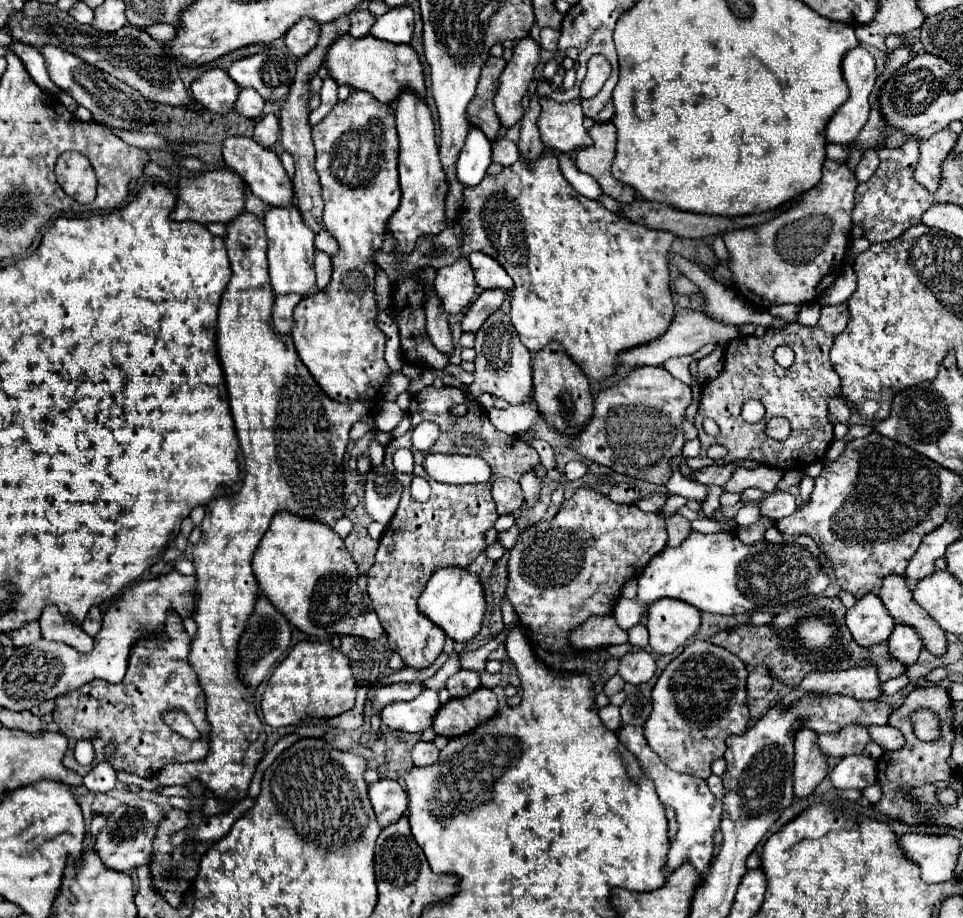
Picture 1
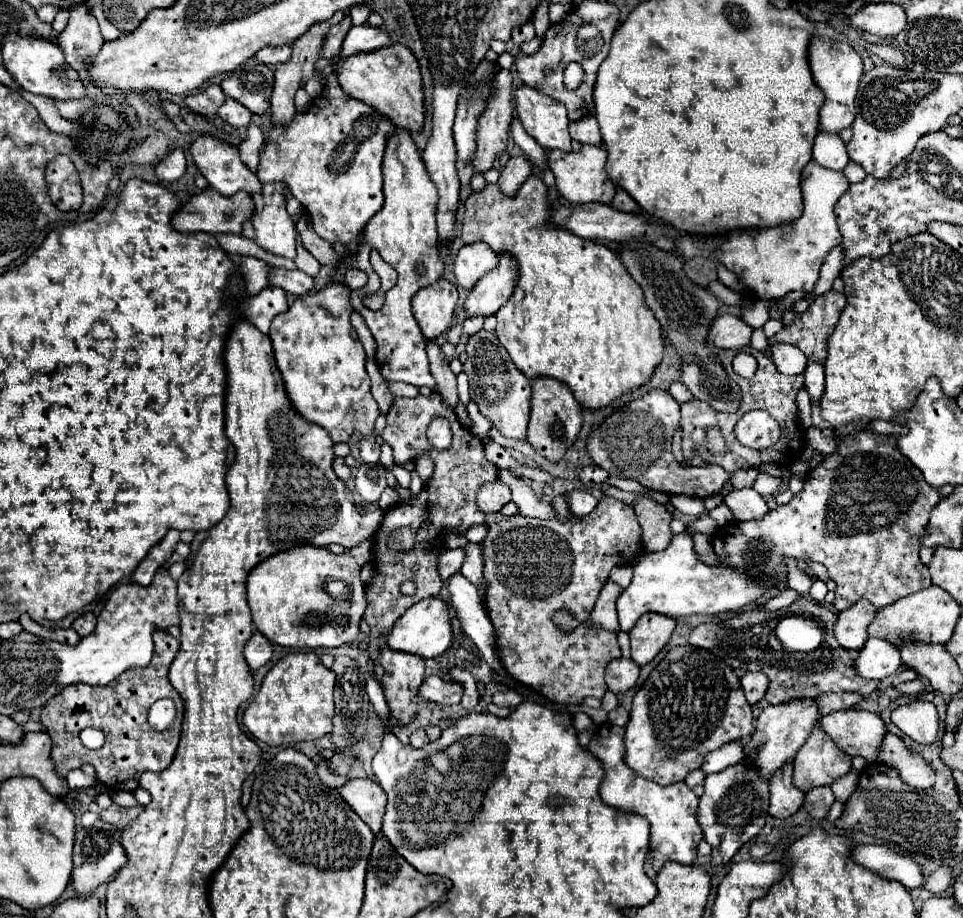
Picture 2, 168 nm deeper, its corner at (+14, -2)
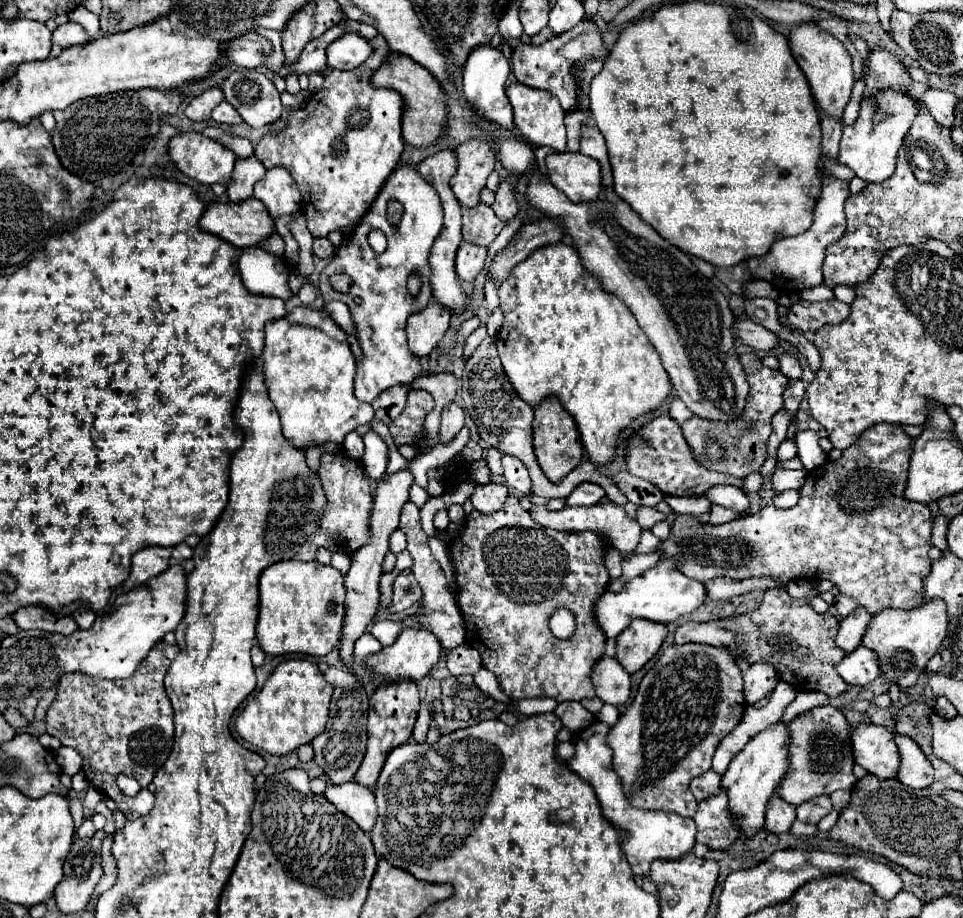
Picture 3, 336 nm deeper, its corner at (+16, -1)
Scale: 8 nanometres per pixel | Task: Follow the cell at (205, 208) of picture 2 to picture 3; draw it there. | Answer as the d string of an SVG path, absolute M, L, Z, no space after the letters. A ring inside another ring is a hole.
M252 197L250 201L242 201L242 203L212 203L204 211L204 215L200 219L200 227L204 231L218 235L220 239L228 241L230 245L234 245L238 249L244 249L244 247L252 247L252 245L262 245L274 233L274 219L268 215L262 201L256 201Z

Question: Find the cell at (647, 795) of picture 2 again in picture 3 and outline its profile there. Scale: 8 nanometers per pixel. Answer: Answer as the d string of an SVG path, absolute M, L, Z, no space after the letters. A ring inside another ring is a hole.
M594 721L590 727L582 729L576 735L576 751L574 755L566 761L566 765L584 781L588 781L596 793L596 799L600 803L602 815L606 821L610 821L616 829L622 829L626 833L624 841L620 843L634 875L648 875L650 871L650 861L652 859L678 859L686 853L692 851L694 847L694 835L696 835L696 825L694 819L684 819L676 813L648 813L642 809L632 809L628 805L624 791L620 789L620 777L616 777L612 769L612 751L606 745L606 735L608 735L608 725Z

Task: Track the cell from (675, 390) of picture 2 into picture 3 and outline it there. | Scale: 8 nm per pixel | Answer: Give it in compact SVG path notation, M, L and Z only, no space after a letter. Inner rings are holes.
M676 399L676 401L672 403L670 417L672 417L672 419L676 419L676 423L680 423L680 425L682 425L682 421L688 421L688 419L692 417L692 411L690 411L690 409L680 401L680 399Z

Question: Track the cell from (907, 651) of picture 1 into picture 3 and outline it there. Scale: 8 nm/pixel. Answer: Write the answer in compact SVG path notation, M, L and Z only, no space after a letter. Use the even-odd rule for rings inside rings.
M860 645L836 665L836 671L848 685L868 685L880 675L880 665L876 665L876 653Z

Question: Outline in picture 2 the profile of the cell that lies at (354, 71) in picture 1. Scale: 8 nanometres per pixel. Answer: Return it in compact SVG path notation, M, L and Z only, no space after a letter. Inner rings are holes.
M390 44L374 52L354 54L348 58L332 58L334 74L338 78L340 88L378 110L382 116L388 116L394 126L406 128L410 132L420 130L424 124L424 94L422 94L422 78L418 60L404 44Z

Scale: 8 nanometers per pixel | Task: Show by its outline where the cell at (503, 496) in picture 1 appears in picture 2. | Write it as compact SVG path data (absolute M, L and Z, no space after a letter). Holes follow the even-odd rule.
M486 482L478 490L478 508L486 514L498 512L502 506L510 502L510 488L504 482Z

